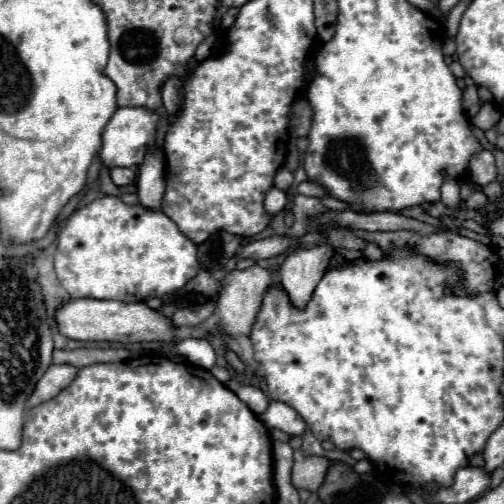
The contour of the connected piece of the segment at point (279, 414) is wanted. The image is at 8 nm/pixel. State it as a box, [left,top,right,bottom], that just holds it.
[261,401,307,437]

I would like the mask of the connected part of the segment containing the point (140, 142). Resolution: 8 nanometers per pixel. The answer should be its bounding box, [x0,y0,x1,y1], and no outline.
[99,107,159,169]

